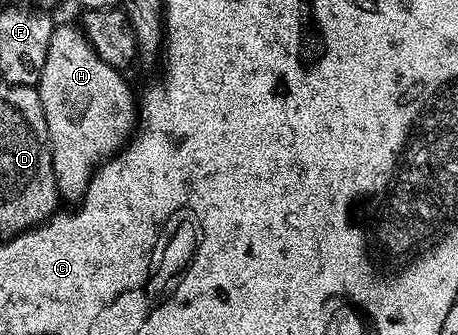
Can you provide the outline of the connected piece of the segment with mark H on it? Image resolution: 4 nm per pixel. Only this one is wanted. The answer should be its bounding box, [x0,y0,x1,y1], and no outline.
[37,27,137,201]

